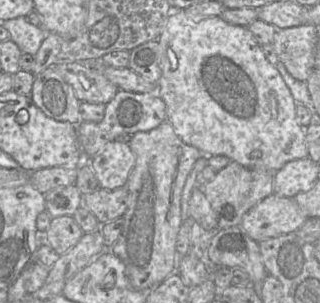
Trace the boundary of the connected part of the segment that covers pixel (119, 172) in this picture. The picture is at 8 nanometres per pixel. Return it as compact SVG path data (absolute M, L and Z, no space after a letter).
M115 140L105 144L88 162L100 189L114 190L126 185L135 155L126 140Z

